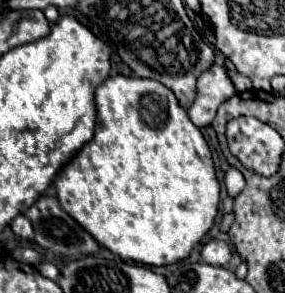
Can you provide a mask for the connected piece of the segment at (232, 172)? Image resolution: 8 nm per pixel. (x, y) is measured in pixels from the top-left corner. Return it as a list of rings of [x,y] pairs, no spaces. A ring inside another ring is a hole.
[[[229,168],[227,174],[225,174],[225,188],[227,188],[227,194],[229,194],[231,198],[235,198],[235,196],[243,190],[243,186],[245,186],[245,180],[243,180],[241,172],[239,172],[237,168]]]

